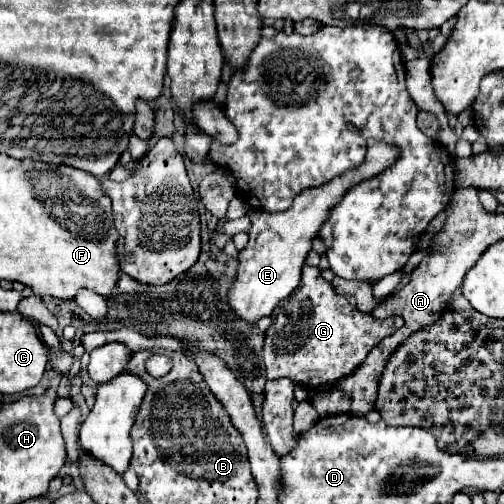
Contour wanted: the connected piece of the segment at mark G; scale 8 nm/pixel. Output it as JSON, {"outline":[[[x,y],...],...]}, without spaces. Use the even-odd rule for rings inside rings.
{"outline":[[[304,264],[300,286],[280,302],[272,314],[272,328],[266,332],[264,364],[268,380],[290,378],[308,390],[318,390],[352,374],[366,354],[386,336],[402,326],[402,318],[376,320],[370,314],[354,310],[330,282],[320,276],[320,270]]]}

